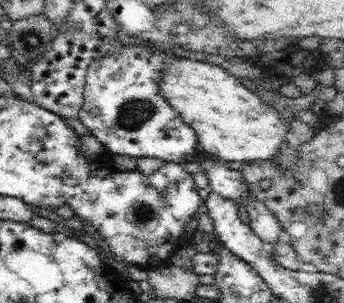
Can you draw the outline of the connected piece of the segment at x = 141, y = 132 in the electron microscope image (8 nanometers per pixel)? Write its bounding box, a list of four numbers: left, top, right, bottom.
[78,45,199,163]

